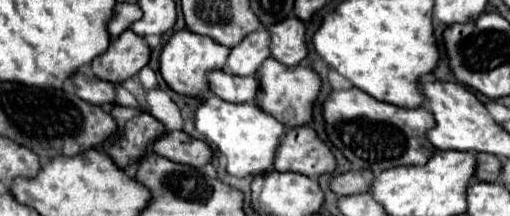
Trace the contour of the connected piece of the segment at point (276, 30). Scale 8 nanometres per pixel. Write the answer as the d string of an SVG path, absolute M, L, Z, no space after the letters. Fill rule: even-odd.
M285 18L269 28L271 32L271 54L275 60L287 64L299 64L307 58L309 48L305 40L305 24L297 18Z

